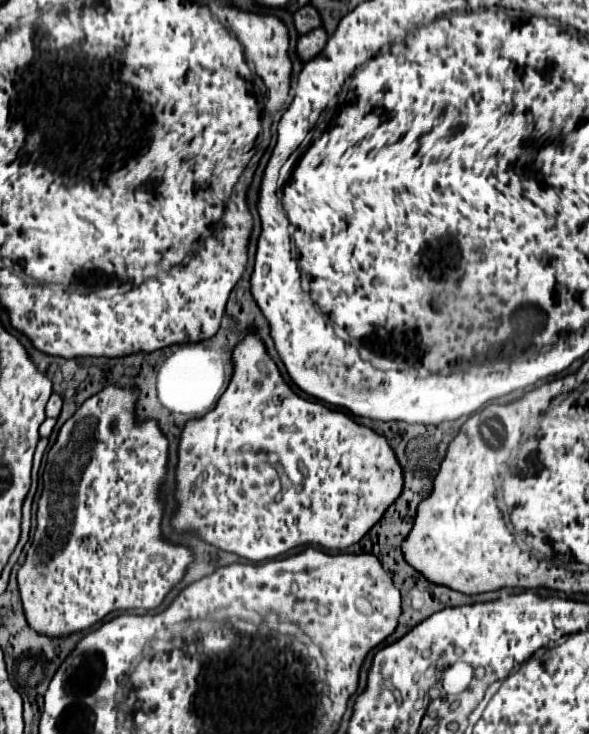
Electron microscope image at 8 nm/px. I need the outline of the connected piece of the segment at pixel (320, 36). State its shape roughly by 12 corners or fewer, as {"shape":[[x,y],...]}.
{"shape":[[324,28],[298,40],[298,54],[304,62],[324,50],[328,34]]}

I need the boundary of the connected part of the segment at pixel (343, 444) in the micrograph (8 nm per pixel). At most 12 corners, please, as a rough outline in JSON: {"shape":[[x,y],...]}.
{"shape":[[254,330],[186,422],[170,526],[252,560],[346,550],[386,438],[302,400]]}

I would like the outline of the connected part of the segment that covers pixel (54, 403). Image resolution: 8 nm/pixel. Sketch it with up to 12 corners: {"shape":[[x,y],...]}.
{"shape":[[52,393],[45,407],[46,417],[57,418],[63,400]]}

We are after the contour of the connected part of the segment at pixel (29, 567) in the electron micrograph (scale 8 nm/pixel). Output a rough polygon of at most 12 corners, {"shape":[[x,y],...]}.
{"shape":[[106,386],[60,428],[18,572],[52,638],[154,610],[168,440]]}

